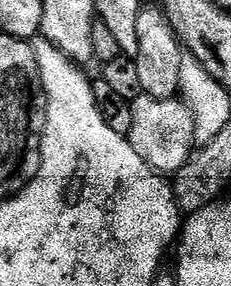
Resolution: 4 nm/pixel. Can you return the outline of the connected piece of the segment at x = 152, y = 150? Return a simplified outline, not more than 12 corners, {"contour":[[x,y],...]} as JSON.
{"contour":[[182,99],[131,102],[134,151],[160,175],[197,145]]}

